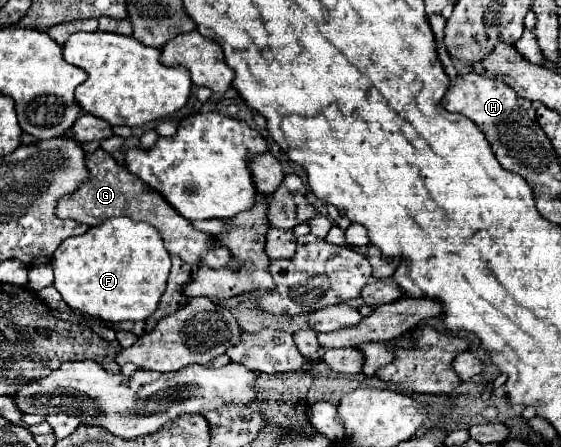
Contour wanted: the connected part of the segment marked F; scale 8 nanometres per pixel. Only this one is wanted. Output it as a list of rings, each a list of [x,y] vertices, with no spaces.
[[[115,217],[99,227],[91,227],[85,235],[65,239],[53,253],[51,267],[55,271],[53,285],[71,309],[113,323],[145,321],[159,307],[171,257],[155,227]]]

